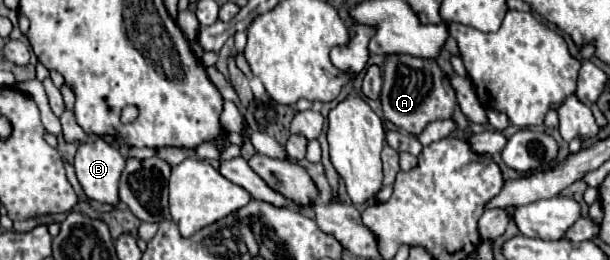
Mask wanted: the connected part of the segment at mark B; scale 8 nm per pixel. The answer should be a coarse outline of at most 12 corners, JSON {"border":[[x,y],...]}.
{"border":[[103,140],[81,144],[75,174],[83,192],[117,206],[125,158]]}

